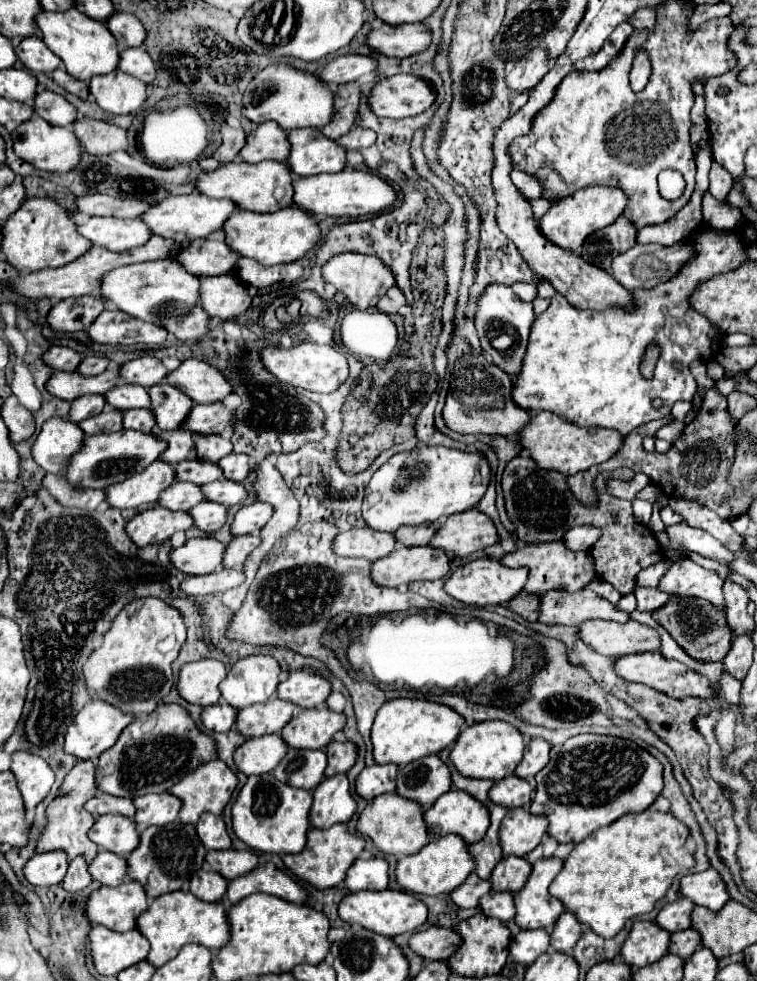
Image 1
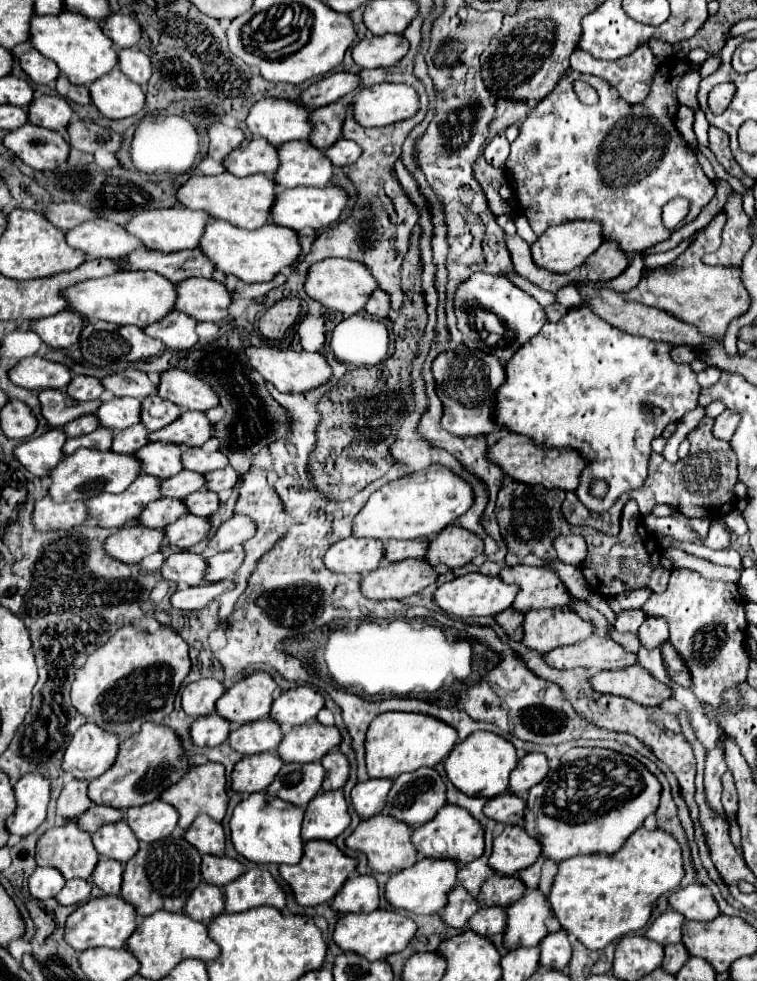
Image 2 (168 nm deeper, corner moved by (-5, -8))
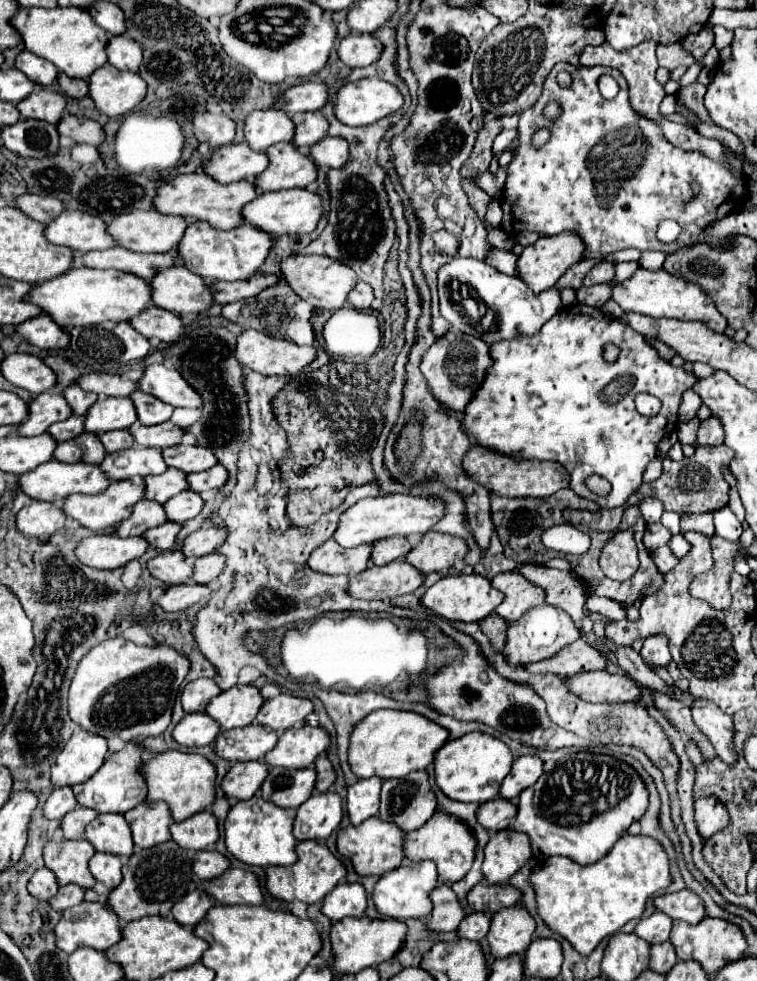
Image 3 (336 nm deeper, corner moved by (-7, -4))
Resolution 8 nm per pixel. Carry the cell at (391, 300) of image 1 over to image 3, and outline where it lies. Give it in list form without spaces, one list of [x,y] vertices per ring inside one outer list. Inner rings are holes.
[[[358,281],[356,287],[348,295],[348,303],[354,305],[356,309],[370,309],[372,299],[374,299],[374,293],[372,293],[370,285],[364,281]]]

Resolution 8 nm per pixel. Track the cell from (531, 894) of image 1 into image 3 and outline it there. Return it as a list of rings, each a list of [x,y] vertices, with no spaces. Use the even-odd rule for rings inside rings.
[[[520,903],[510,909],[500,909],[500,913],[494,913],[490,931],[486,935],[490,953],[496,959],[522,955],[526,951],[526,945],[530,945],[532,941],[534,929],[534,919]]]

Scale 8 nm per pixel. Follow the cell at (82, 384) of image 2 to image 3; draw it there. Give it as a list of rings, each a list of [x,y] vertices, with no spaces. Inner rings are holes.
[[[78,385],[66,387],[64,399],[68,401],[68,407],[72,409],[74,415],[86,415],[88,407],[94,405],[94,401],[96,401],[94,393],[82,393],[82,389],[78,389]]]

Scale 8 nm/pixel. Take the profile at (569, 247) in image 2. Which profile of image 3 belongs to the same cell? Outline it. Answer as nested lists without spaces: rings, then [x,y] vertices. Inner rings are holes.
[[[570,233],[540,237],[518,255],[516,277],[522,279],[534,293],[540,293],[554,287],[566,269],[580,259],[582,241],[578,241],[578,237],[570,237]]]

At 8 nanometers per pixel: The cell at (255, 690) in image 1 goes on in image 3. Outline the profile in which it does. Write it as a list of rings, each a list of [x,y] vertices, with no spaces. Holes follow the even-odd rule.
[[[234,685],[228,691],[222,691],[218,697],[210,699],[206,713],[220,723],[220,729],[248,727],[258,715],[264,699],[254,685]]]

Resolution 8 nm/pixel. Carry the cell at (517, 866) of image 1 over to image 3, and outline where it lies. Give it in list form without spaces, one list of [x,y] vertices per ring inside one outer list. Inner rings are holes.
[[[478,883],[466,897],[472,911],[494,915],[504,907],[512,907],[520,901],[522,893],[510,885],[488,885]]]

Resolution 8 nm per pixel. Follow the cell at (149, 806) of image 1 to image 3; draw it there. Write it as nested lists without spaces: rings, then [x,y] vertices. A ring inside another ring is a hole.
[[[140,803],[134,809],[124,813],[130,829],[132,829],[132,837],[134,837],[134,845],[140,849],[150,849],[156,847],[164,841],[170,839],[170,809],[166,809],[166,805],[158,803],[158,805],[146,805]]]

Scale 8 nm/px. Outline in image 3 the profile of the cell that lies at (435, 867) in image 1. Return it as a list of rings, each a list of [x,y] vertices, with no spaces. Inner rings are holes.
[[[404,861],[398,869],[386,873],[380,877],[380,881],[374,885],[372,891],[372,901],[376,905],[376,911],[388,919],[424,919],[426,913],[430,913],[430,889],[438,885],[438,873],[434,869],[432,861]]]

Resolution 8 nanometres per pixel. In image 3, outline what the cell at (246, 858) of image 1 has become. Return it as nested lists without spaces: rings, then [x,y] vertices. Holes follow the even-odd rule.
[[[196,851],[192,855],[192,871],[202,881],[206,877],[218,877],[218,873],[224,873],[228,867],[230,861],[218,851]]]

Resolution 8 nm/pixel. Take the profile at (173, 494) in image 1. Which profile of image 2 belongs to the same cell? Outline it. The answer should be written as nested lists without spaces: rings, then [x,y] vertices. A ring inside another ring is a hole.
[[[164,497],[146,505],[144,513],[140,515],[140,523],[154,529],[164,529],[166,525],[170,525],[172,521],[180,519],[186,513],[188,513],[188,507],[182,499]]]

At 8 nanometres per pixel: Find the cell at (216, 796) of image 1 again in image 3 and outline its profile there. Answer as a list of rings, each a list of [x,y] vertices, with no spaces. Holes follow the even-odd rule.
[[[164,751],[144,761],[140,773],[146,779],[148,795],[146,803],[152,801],[164,801],[170,807],[172,819],[176,823],[188,819],[190,815],[208,809],[214,803],[214,781],[216,781],[216,769],[212,763],[198,755],[198,753],[180,753],[180,751]]]

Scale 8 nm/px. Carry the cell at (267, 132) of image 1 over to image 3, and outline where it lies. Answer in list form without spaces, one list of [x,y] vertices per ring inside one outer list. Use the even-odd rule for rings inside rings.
[[[246,143],[218,147],[202,163],[202,171],[224,185],[242,179],[252,181],[262,169],[266,169],[266,155],[250,151]]]

